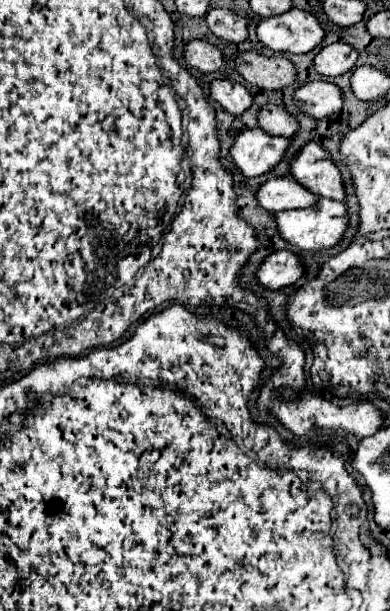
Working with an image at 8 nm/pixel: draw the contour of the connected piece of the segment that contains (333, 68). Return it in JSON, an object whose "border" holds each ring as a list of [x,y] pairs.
{"border":[[[337,42],[321,48],[321,52],[313,60],[313,66],[315,72],[321,76],[339,76],[349,72],[355,60],[357,60],[357,50],[351,48],[349,44]]]}

